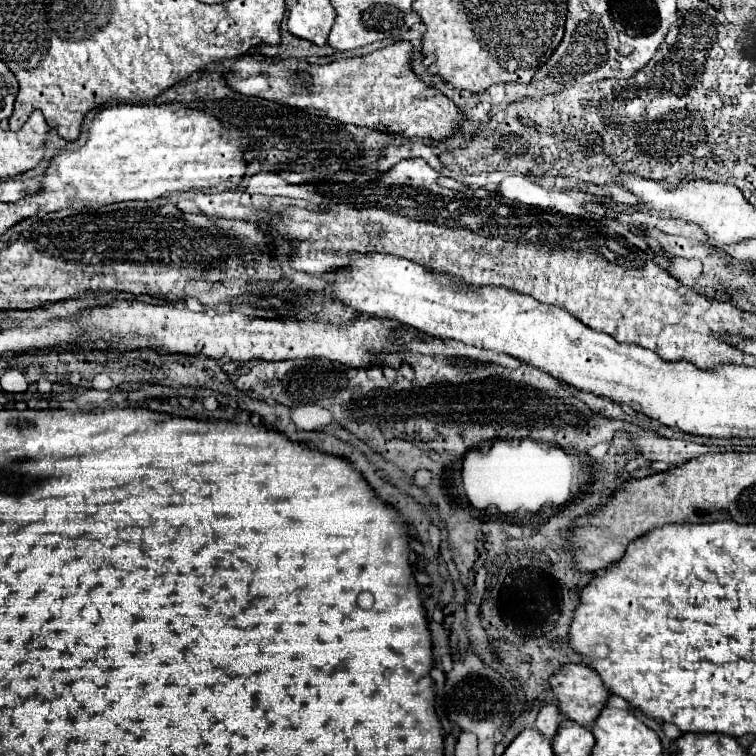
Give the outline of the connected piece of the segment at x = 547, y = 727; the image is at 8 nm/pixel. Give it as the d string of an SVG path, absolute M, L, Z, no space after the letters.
M548 704L548 706L544 706L544 708L538 712L536 730L538 730L540 734L544 734L546 740L552 740L552 738L554 738L554 734L558 732L558 724L560 724L558 706Z

